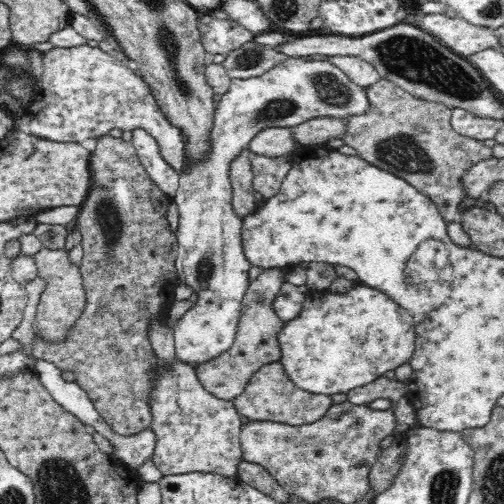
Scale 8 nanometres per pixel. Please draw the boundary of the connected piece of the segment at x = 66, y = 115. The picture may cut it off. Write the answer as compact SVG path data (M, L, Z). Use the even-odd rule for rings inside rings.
M87 44L72 48L53 47L42 53L42 70L35 104L16 119L16 131L55 143L81 143L89 138L106 136L113 128L132 132L141 129L158 141L160 153L168 164L178 172L182 170L186 163L186 134L166 117L158 104L156 93L136 70L130 70L118 58Z

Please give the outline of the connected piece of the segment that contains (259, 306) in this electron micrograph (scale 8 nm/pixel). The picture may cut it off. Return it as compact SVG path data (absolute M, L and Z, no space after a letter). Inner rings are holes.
M283 268L262 269L260 275L250 282L244 296L236 340L222 356L204 362L195 369L200 384L216 398L229 400L236 398L245 387L248 379L261 366L280 358L277 334L283 327L283 320L273 311L272 301L285 283Z

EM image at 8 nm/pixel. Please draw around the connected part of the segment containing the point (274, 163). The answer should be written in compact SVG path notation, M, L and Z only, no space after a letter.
M259 154L251 155L253 187L265 200L280 192L282 182L288 174L292 163L290 156L272 158Z

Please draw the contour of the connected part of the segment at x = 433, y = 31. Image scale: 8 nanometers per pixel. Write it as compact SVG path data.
M437 13L417 15L407 21L436 37L460 57L468 59L477 53L488 51L488 48L502 50L494 29L475 26L458 16L452 19Z

